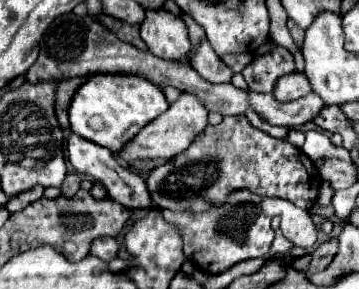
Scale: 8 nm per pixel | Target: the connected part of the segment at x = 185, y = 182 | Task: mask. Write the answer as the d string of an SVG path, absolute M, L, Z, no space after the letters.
M227 116L217 125L209 124L187 151L155 167L147 177L151 199L161 209L193 213L221 205L237 189L249 189L261 197L287 199L301 209L309 209L317 201L319 187L319 171L301 149L257 130L245 116Z

